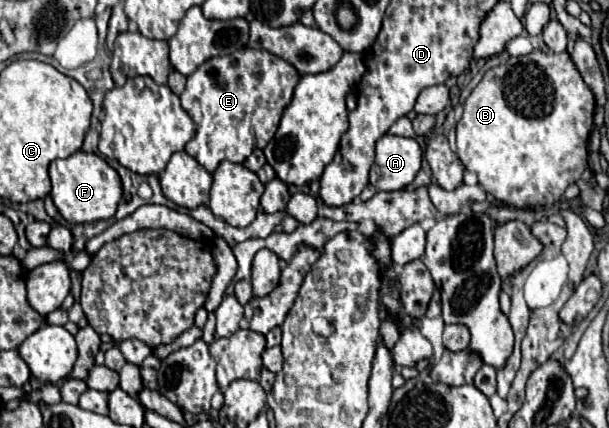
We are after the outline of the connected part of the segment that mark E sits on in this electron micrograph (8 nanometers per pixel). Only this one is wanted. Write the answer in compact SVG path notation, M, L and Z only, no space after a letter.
M241 48L233 56L215 56L187 76L187 88L179 96L183 110L197 126L185 152L193 156L209 174L227 160L241 164L253 148L265 148L277 132L279 120L291 104L299 74L283 58L267 50Z

